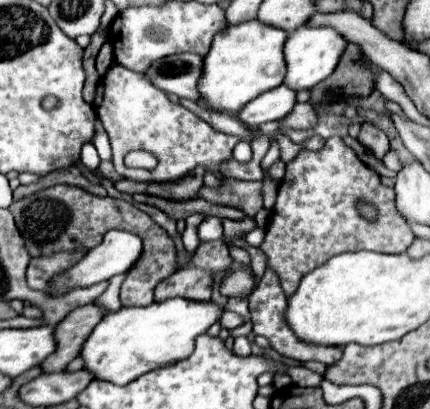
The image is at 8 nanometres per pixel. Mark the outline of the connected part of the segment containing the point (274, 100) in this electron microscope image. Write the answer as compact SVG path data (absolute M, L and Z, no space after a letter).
M286 84L272 88L270 92L264 92L262 96L254 98L250 104L246 104L238 118L248 126L260 126L270 120L280 120L292 112L296 104L296 90L288 88Z

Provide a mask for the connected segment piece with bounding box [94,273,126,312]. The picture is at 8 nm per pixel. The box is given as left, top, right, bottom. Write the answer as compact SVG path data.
M126 273L120 274L120 276L114 276L112 280L110 280L110 286L108 286L108 290L98 298L98 300L94 300L98 306L102 306L102 308L106 308L108 312L114 312L114 310L118 310L122 304L120 304L120 298L118 298L118 294L120 294L120 286L122 286L122 282L124 282L124 276Z

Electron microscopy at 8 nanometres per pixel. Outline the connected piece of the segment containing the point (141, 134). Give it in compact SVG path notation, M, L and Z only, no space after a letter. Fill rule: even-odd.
M122 66L108 68L96 88L96 98L92 106L108 132L116 172L122 178L136 182L178 180L190 174L192 168L200 164L204 164L206 168L216 168L220 162L232 158L232 148L240 142L238 136L216 132L210 124L194 116L184 106L170 102L168 96L152 82L148 82L144 74L132 72ZM132 150L152 152L158 158L158 166L154 170L126 168L124 154Z

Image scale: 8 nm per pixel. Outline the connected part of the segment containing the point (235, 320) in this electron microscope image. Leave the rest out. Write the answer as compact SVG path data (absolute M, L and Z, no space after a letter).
M224 312L222 318L220 318L220 324L222 324L222 328L232 330L232 328L242 326L242 324L244 324L244 318L238 316L238 314L234 314L234 312Z

